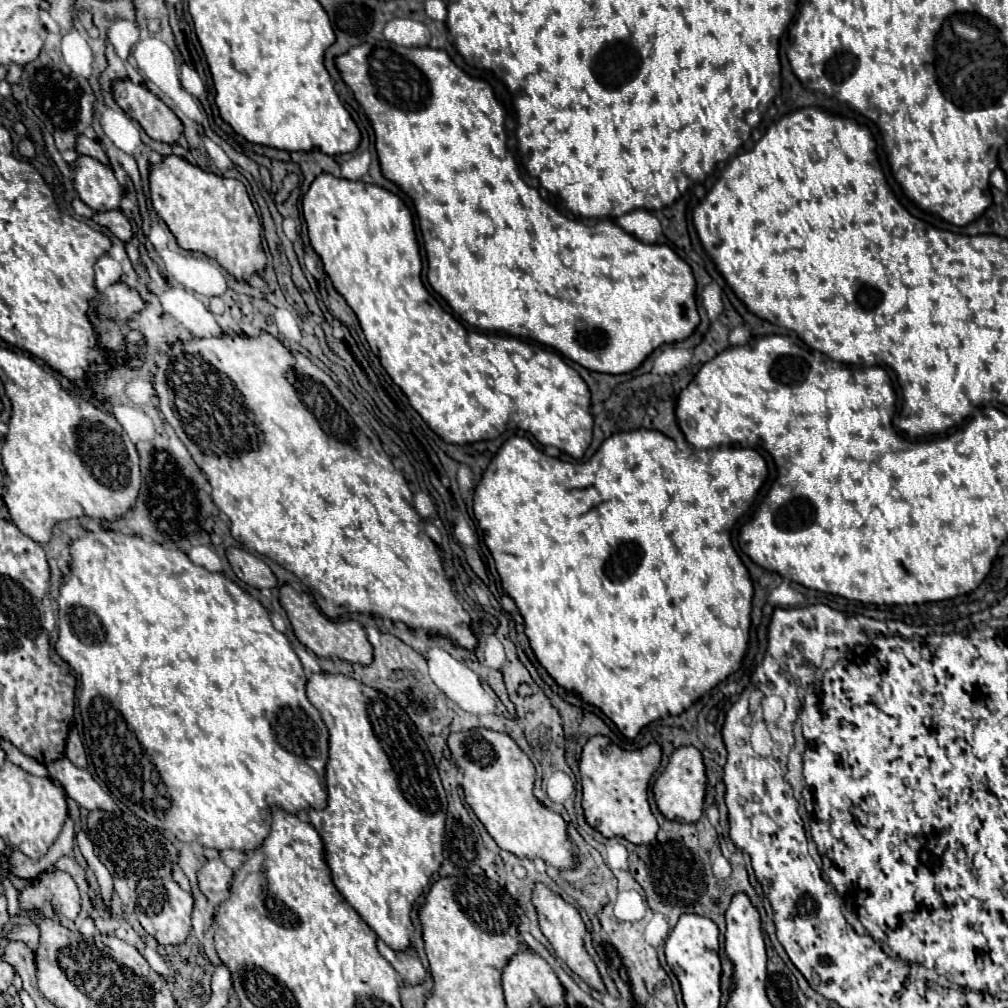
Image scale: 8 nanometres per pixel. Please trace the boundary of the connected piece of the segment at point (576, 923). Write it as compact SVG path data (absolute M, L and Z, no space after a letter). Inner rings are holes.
M535 882L533 884L533 908L537 910L537 916L539 916L539 928L541 932L545 934L545 938L549 940L549 944L555 948L557 956L575 972L579 974L591 988L599 990L599 992L605 992L605 986L603 986L603 980L591 960L591 956L587 954L587 950L583 948L583 936L585 936L585 924L579 916L579 912L567 904L559 894L555 894L547 884L543 882Z

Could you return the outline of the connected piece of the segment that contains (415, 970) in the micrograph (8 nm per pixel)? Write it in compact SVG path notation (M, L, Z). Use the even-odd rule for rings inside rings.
M381 938L377 940L377 948L379 948L381 956L399 972L399 976L405 984L417 984L425 978L425 970L423 970L421 962L419 962L419 956L413 948L393 950Z

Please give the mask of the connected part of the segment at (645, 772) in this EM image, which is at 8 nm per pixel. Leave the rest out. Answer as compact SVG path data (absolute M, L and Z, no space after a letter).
M593 736L585 744L579 760L579 774L583 784L583 810L585 820L591 828L601 832L605 838L625 838L631 844L649 844L655 840L659 830L655 816L647 802L647 786L653 772L659 768L661 748L649 744L641 750L621 750L605 736Z

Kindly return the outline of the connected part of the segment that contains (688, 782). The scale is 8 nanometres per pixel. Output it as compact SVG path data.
M693 746L677 748L671 754L669 764L665 766L665 770L659 774L659 778L653 784L653 796L655 796L659 812L667 820L677 820L677 822L685 822L685 824L699 820L699 816L703 812L705 782L707 782L707 778L705 778L705 766L703 766L701 752Z

